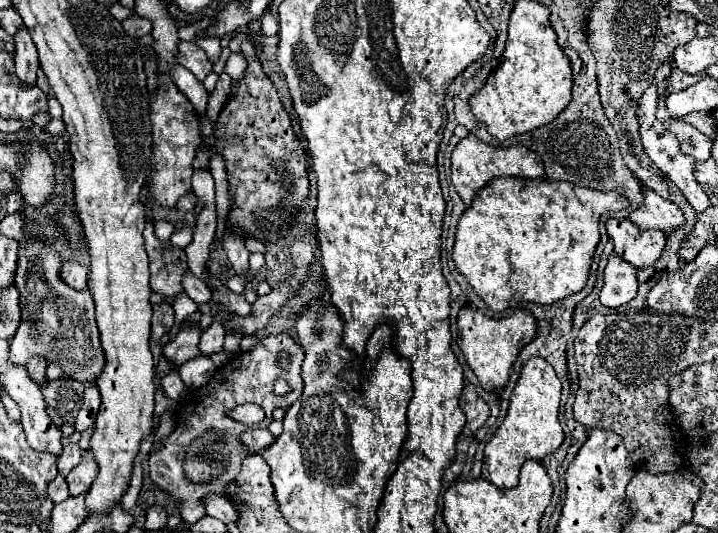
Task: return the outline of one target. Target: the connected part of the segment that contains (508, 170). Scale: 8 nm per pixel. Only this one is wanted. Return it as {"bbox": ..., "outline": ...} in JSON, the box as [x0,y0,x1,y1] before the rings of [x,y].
{"bbox":[452,134,544,206],"outline":[[[468,134],[466,138],[462,138],[458,142],[456,150],[452,152],[452,182],[454,182],[456,192],[460,194],[460,198],[466,206],[472,204],[476,190],[480,190],[488,180],[498,178],[498,176],[542,178],[544,176],[544,164],[542,164],[542,158],[538,158],[538,154],[534,154],[532,150],[528,150],[522,144],[514,144],[514,146],[508,146],[508,148],[490,146],[474,134]]]}

